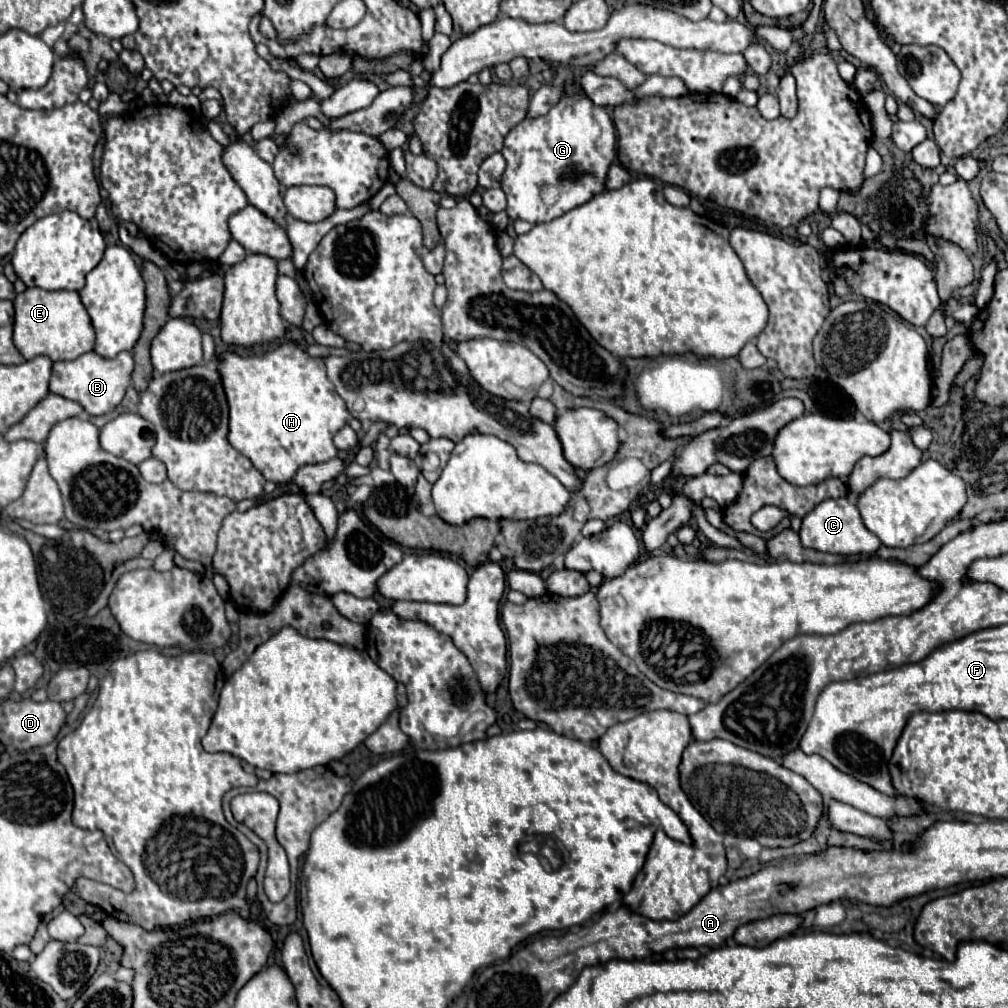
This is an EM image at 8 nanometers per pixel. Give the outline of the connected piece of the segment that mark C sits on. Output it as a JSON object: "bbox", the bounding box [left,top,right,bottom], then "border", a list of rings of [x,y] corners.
{"bbox":[799,499,881,555],"border":[[[825,499],[811,513],[803,517],[803,525],[799,531],[801,543],[809,549],[835,553],[835,555],[853,555],[853,553],[875,553],[881,547],[877,535],[873,535],[861,521],[859,509],[847,499]]]}

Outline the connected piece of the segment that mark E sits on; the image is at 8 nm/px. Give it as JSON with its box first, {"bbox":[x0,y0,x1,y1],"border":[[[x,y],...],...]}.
{"bbox":[13,287,95,361],"border":[[[39,287],[25,289],[13,299],[15,329],[13,343],[25,359],[45,355],[51,361],[77,359],[95,345],[95,333],[87,309],[75,291],[43,291]]]}

